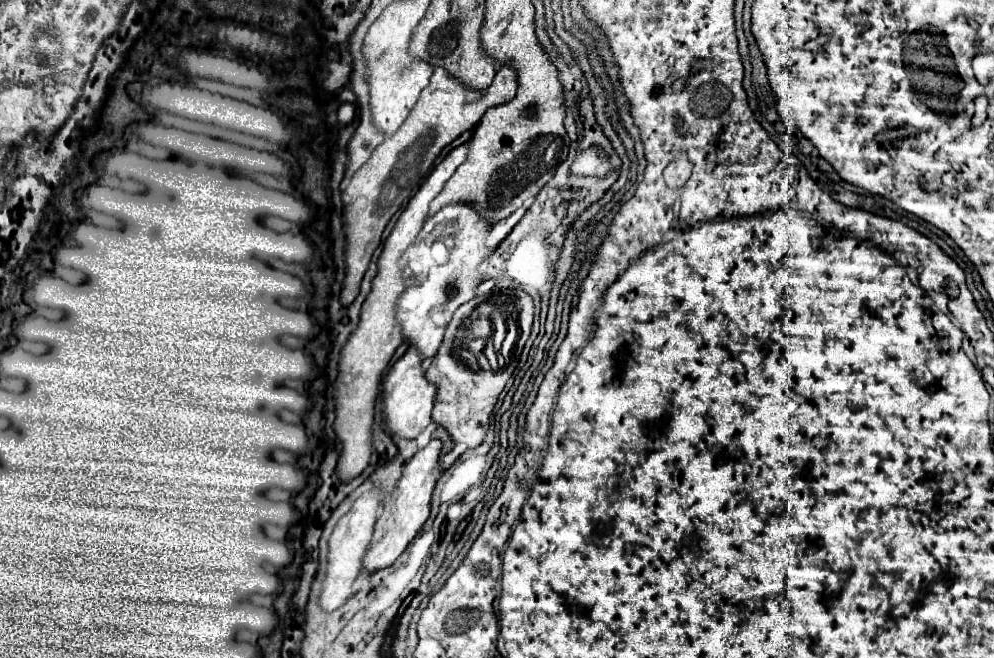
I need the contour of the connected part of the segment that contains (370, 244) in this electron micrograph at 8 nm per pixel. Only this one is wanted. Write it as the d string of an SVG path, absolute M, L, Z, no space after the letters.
M443 68L433 70L429 84L421 90L421 96L409 112L407 120L393 136L385 138L375 148L367 164L363 164L353 174L341 194L345 226L345 282L341 288L339 302L343 306L349 306L359 294L361 278L367 270L367 264L371 262L375 248L381 242L381 234L387 222L409 200L411 190L429 172L441 150L449 146L455 138L459 138L463 132L471 130L489 108L513 100L515 92L517 80L513 68L501 68L495 74L493 84L483 92L463 88L463 84L457 84L457 80L453 80Z

